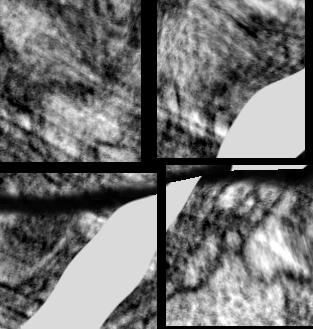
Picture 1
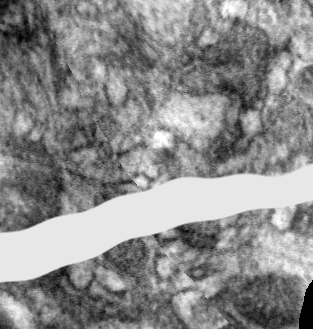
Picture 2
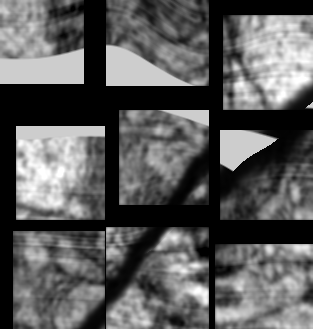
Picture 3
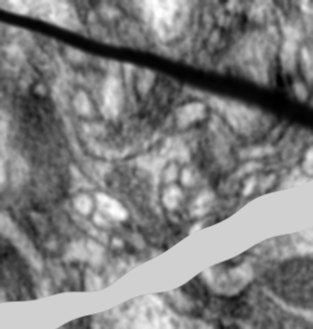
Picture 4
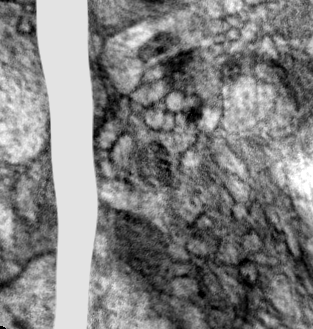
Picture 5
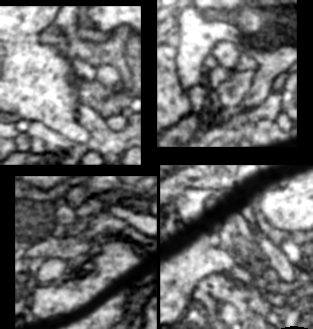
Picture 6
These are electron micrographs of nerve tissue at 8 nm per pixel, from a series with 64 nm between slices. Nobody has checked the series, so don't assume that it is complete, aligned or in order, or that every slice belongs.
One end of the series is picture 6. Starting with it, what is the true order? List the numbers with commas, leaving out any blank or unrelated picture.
6, 1, 4, 2, 5, 3

